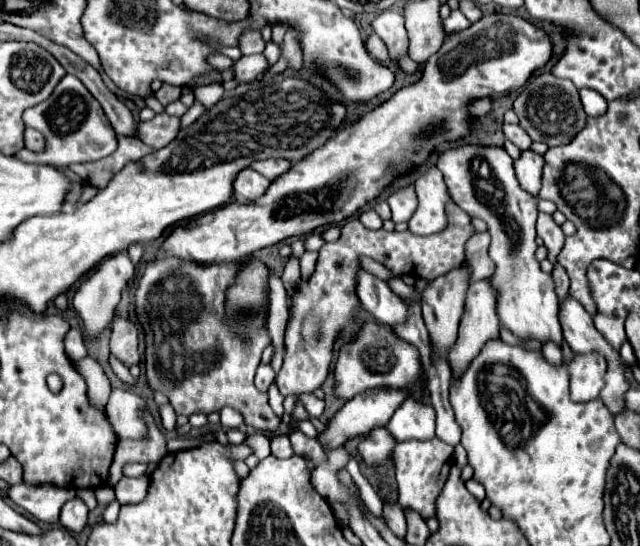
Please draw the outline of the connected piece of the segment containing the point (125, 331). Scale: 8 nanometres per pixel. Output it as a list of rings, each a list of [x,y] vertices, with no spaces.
[[[117,316],[111,326],[111,354],[121,360],[125,366],[139,364],[139,332],[137,326],[127,320]]]

